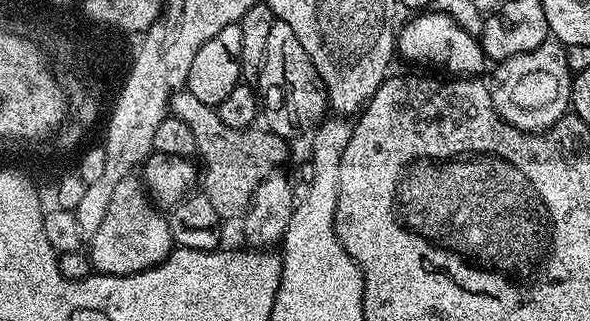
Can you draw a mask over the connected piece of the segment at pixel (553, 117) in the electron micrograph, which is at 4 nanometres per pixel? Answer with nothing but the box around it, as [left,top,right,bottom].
[488,41,574,133]

